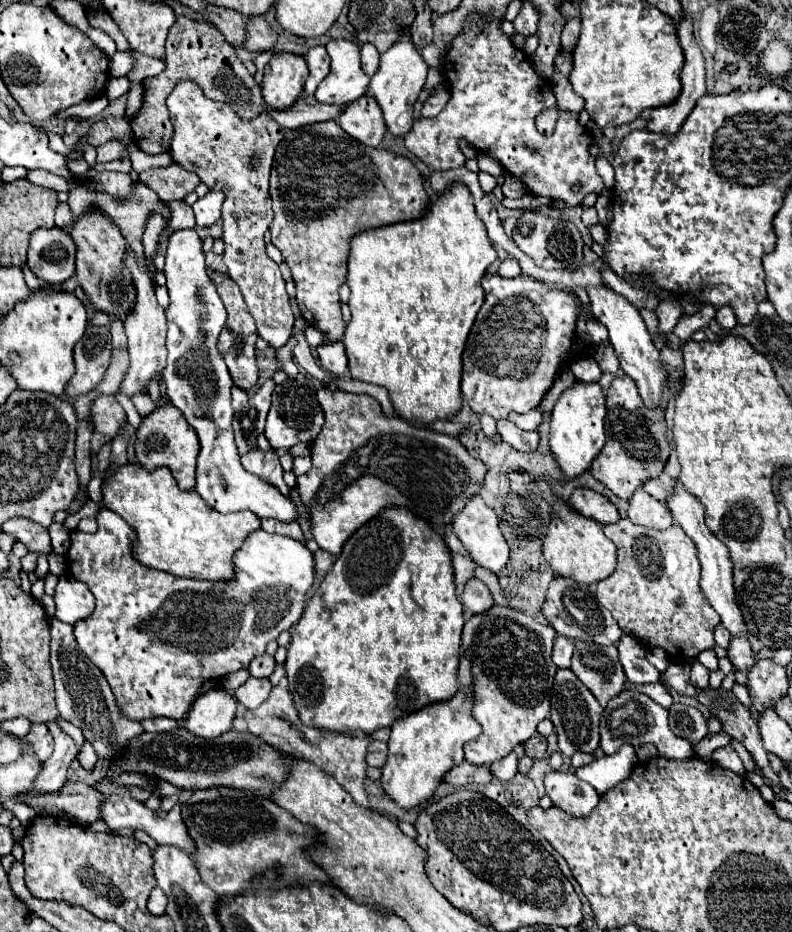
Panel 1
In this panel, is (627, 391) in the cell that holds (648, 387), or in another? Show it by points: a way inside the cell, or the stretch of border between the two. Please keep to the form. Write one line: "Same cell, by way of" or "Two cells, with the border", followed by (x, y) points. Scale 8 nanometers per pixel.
Two cells, with the border (625, 375), (630, 376), (635, 381), (644, 405), (654, 411), (657, 411), (660, 405), (662, 405), (664, 391), (666, 385), (669, 384)

